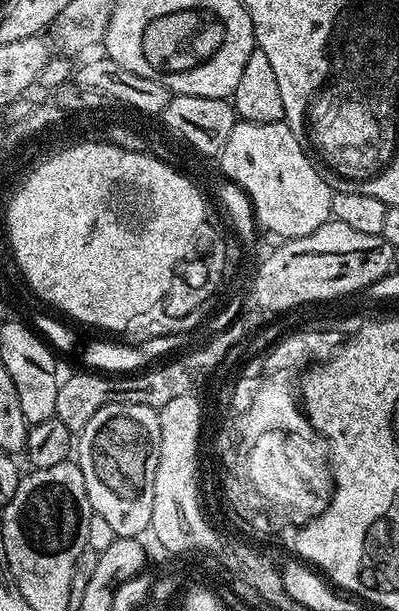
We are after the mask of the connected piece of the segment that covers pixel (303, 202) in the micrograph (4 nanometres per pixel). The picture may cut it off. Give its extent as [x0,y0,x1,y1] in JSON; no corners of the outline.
[218,120,333,236]

